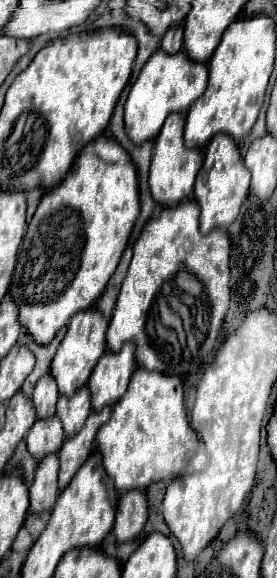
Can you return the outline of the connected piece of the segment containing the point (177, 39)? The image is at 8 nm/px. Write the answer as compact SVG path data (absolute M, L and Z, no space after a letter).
M175 25L171 27L163 39L161 39L161 49L165 53L177 53L183 49L183 27L181 25Z

